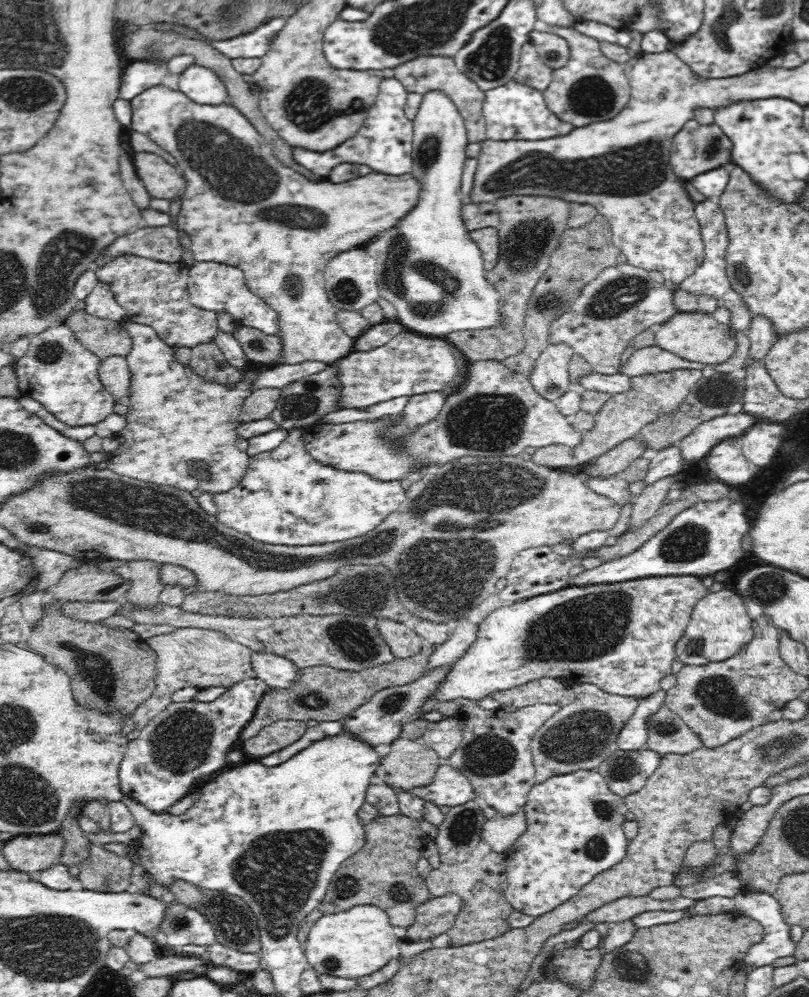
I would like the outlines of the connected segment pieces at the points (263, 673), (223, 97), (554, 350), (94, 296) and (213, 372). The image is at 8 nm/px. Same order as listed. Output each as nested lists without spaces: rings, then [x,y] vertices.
[[[256,652],[251,656],[250,662],[256,677],[269,689],[288,689],[293,686],[298,668],[286,657]]]
[[[196,64],[179,74],[179,91],[188,99],[200,104],[222,104],[228,102],[226,87],[214,71]]]
[[[547,344],[535,358],[530,375],[527,376],[535,394],[555,402],[562,394],[573,389],[569,379],[569,363],[574,355],[566,345]]]
[[[101,281],[96,284],[91,293],[84,299],[85,311],[99,319],[110,319],[122,324],[128,320],[126,311],[117,303],[110,286]]]
[[[214,342],[192,348],[188,366],[205,380],[222,381],[222,383],[234,384],[241,375],[238,369],[226,361]]]

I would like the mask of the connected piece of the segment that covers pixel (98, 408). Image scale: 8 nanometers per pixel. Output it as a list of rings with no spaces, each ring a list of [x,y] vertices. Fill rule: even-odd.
[[[65,323],[51,326],[29,337],[29,348],[13,363],[22,396],[32,397],[56,419],[70,426],[95,425],[114,413],[117,399],[104,389],[99,379],[101,359],[78,341]]]

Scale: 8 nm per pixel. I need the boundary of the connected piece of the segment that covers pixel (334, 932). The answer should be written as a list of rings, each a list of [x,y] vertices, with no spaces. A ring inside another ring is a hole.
[[[356,906],[316,920],[303,951],[309,967],[316,973],[356,979],[381,970],[397,956],[395,939],[394,926],[385,910],[376,906]]]

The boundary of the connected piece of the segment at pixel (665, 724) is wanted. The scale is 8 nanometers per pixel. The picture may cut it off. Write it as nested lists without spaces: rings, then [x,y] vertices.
[[[660,707],[656,714],[646,720],[648,750],[659,755],[686,755],[703,748],[702,741],[677,715]]]

